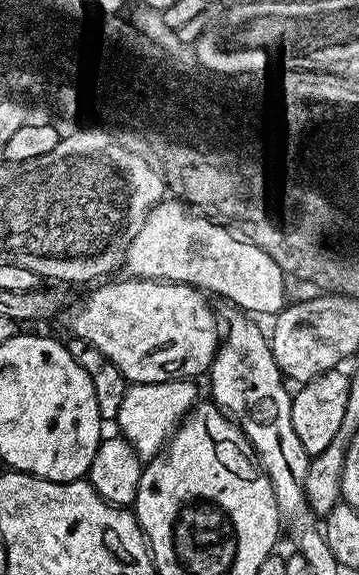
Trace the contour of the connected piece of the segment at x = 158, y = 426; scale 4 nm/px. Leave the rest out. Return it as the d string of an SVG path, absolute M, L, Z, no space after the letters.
M193 381L161 382L160 384L127 385L124 401L120 404L120 412L116 419L117 433L126 439L135 454L142 460L155 458L178 428L178 423L186 413L193 410L200 395Z

